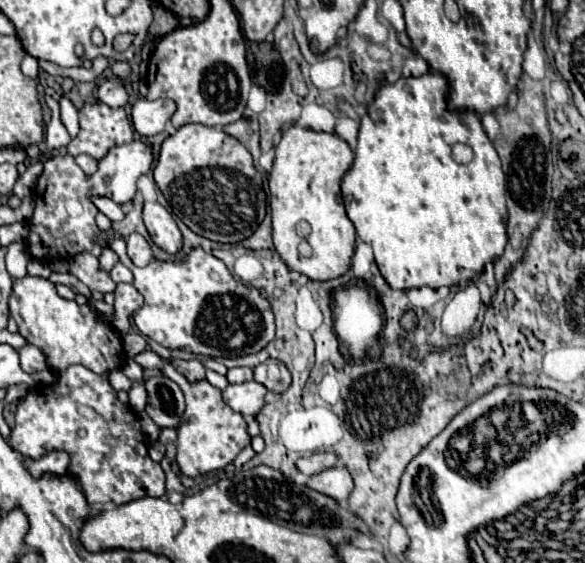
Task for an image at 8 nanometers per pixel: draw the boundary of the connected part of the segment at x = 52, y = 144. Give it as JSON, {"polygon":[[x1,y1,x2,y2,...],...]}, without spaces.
{"polygon":[[45,95,45,101,48,107,51,109,51,121,45,129,45,147,47,149,59,149,59,147,65,147,69,143,69,133,67,133,67,127,63,125,61,121,59,103,49,95]]}

